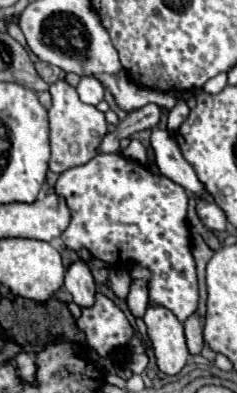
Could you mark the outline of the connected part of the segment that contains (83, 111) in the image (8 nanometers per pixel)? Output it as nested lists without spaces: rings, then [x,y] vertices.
[[[65,80],[55,82],[51,88],[51,98],[53,98],[53,106],[49,108],[49,126],[51,126],[51,162],[49,168],[57,174],[65,172],[67,168],[85,164],[87,160],[91,160],[97,152],[99,140],[103,140],[103,136],[107,134],[107,120],[105,114],[101,110],[97,110],[91,104],[85,104],[79,100],[77,90],[67,84]]]

